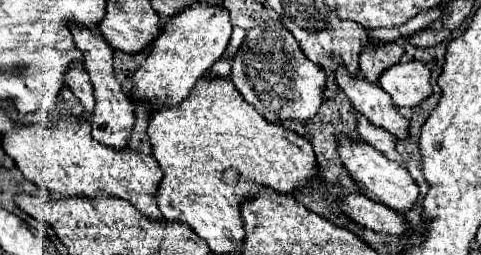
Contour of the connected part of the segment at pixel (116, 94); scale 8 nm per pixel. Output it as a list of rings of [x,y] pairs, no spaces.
[[[70,23],[68,25],[74,37],[76,47],[82,51],[84,57],[84,69],[90,75],[90,81],[94,85],[94,117],[92,117],[92,137],[96,137],[96,141],[110,145],[110,147],[126,147],[128,137],[132,133],[134,127],[134,107],[130,103],[130,99],[122,93],[120,83],[114,77],[114,69],[112,69],[112,47],[104,41],[104,37],[88,27],[80,27]]]

